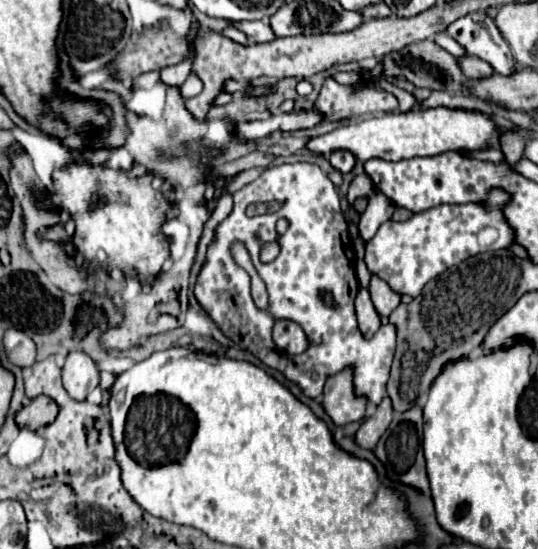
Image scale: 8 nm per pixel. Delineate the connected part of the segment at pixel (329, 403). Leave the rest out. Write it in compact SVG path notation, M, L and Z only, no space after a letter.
M348 365L336 375L328 377L324 385L324 409L336 425L360 421L366 413L366 395L358 395L354 389L354 367Z

